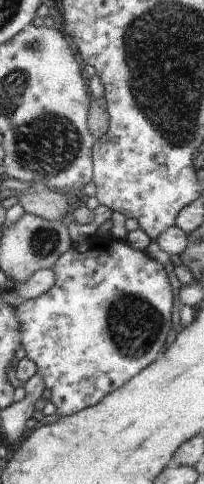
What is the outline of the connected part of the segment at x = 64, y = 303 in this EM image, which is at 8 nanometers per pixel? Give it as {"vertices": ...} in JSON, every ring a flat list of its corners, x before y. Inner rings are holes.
{"vertices":[[94,234,84,243,77,243,70,252,67,252,66,255,60,258,60,262,56,264,55,271,58,274,58,284,44,296,22,302,16,307,16,312,18,312,18,318,22,320,23,355,37,362,39,373,44,376,44,380,46,380,46,384,51,390,51,400,57,406,56,413,58,416,69,417,86,410,86,408,100,404,113,390,124,386,142,369,145,369,146,366,157,360,156,356,158,356,162,346,166,345,166,338,168,338,168,332,171,329,174,298,172,298,172,286,170,285,168,274,162,264,150,257,147,252,136,250,128,246,125,240,116,240,109,235,99,236]]}

